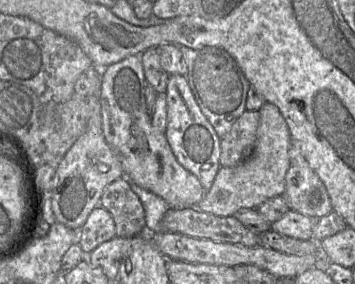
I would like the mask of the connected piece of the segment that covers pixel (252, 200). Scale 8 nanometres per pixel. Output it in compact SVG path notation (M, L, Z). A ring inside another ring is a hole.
M265 102L259 110L257 139L251 156L233 167L220 167L211 188L196 209L216 216L229 217L241 210L257 209L267 200L280 196L285 190L289 168L289 148L292 142L288 126L279 109Z

